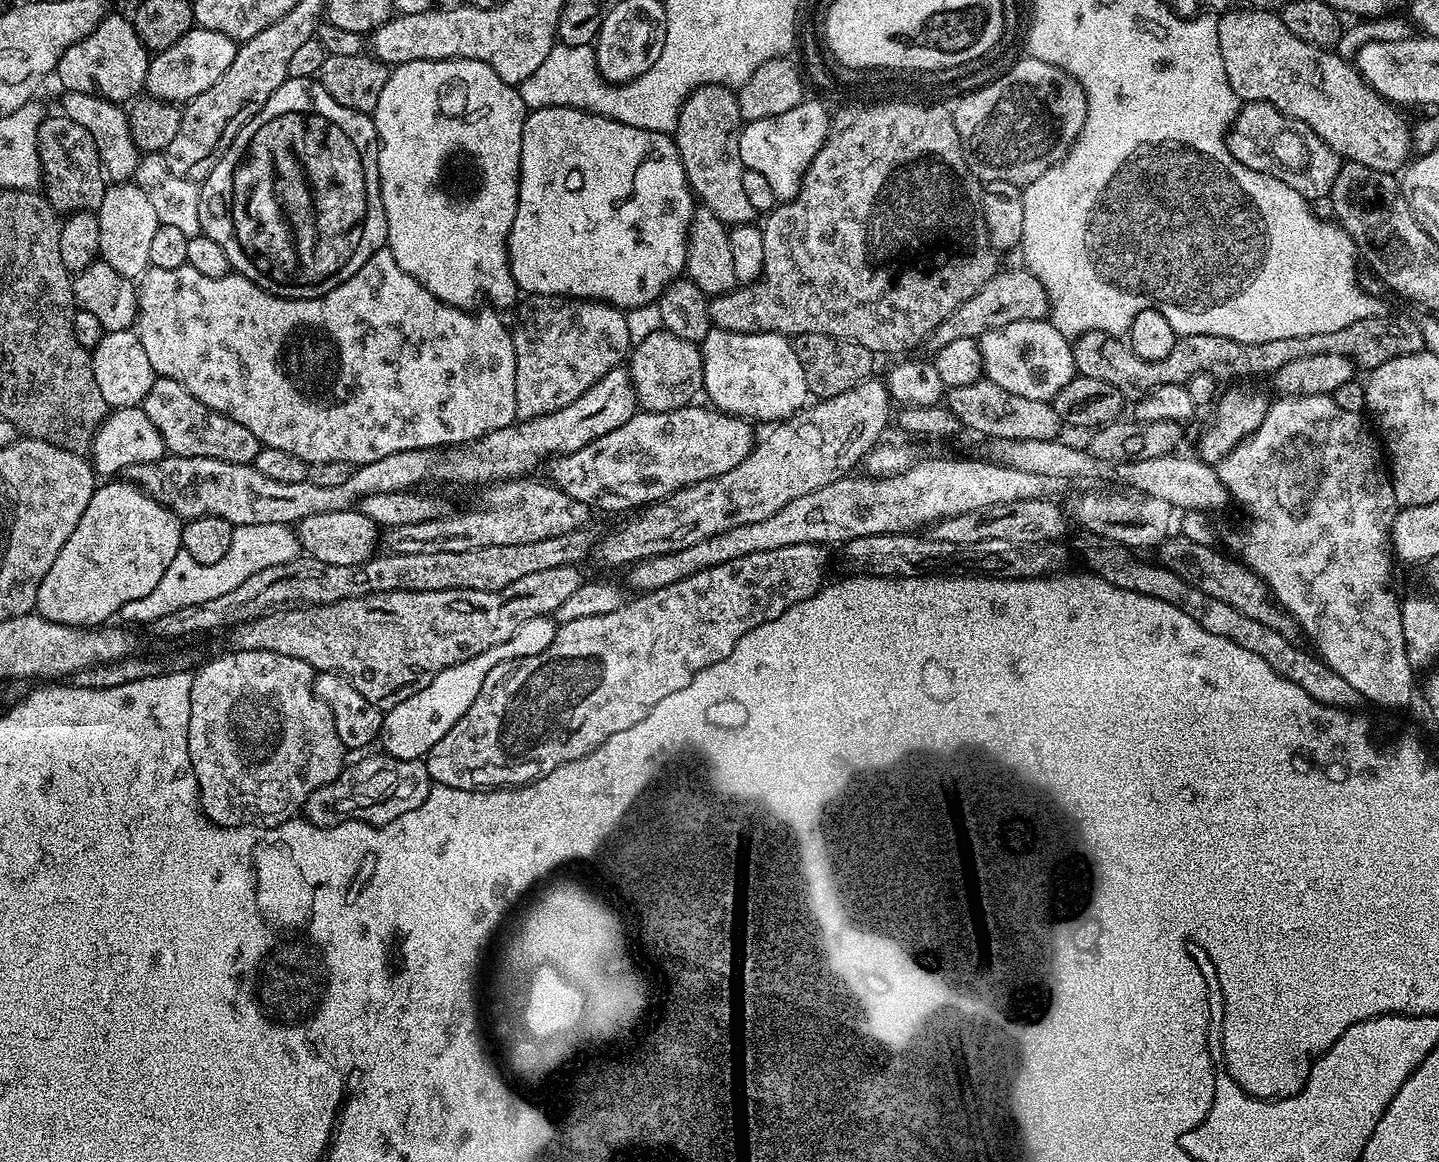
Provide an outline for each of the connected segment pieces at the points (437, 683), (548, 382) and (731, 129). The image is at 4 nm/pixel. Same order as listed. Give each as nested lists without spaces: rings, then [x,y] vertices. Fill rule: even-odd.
[[[546,616],[532,618],[530,622],[517,628],[506,642],[482,654],[471,656],[469,660],[463,660],[452,668],[443,668],[422,690],[387,709],[382,729],[383,735],[388,735],[387,755],[395,756],[398,760],[419,760],[427,757],[428,751],[444,737],[446,730],[450,730],[450,726],[454,726],[454,722],[458,722],[464,717],[466,710],[470,710],[482,686],[489,683],[491,676],[488,675],[492,668],[498,667],[503,660],[516,662],[525,656],[533,656],[546,650],[546,646],[554,642],[557,627],[555,619]]]
[[[529,295],[524,305],[519,305],[520,313],[517,314],[516,328],[511,329],[512,345],[514,346],[514,354],[516,355],[516,365],[514,366],[514,410],[516,411],[516,420],[536,419],[542,415],[550,415],[559,408],[564,408],[568,404],[574,402],[579,396],[591,387],[594,387],[604,375],[610,370],[621,367],[625,363],[626,357],[630,352],[630,330],[626,330],[626,318],[621,309],[614,308],[610,304],[603,303],[598,300],[581,300],[571,296],[537,296]]]
[[[704,84],[701,88],[695,88],[680,108],[674,133],[688,187],[692,189],[695,199],[709,208],[725,226],[748,226],[758,216],[742,190],[745,167],[738,150],[741,127],[736,92],[720,84]]]

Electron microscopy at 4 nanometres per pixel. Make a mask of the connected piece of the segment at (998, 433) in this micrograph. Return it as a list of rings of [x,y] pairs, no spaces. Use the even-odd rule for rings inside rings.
[[[981,378],[961,388],[947,389],[946,407],[958,416],[965,429],[973,428],[984,436],[993,436],[992,440],[996,442],[1022,439],[1055,440],[1061,435],[1059,432],[1060,428],[1062,429],[1062,422],[1054,411],[1052,403],[1038,398],[1022,398],[1022,394],[1010,394],[1010,390],[1002,390],[1002,386],[998,386],[993,380],[987,378]]]

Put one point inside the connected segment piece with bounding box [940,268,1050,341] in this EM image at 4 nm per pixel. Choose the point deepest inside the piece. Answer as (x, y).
(1015, 295)

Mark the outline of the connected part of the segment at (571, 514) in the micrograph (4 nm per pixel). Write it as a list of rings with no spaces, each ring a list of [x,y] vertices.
[[[536,478],[514,479],[501,481],[487,487],[478,506],[480,510],[472,508],[458,511],[450,516],[443,515],[437,522],[431,523],[429,528],[437,534],[437,549],[443,552],[461,552],[462,550],[492,548],[494,546],[514,546],[526,543],[542,542],[546,538],[558,538],[562,534],[570,534],[574,530],[585,527],[589,523],[590,508],[559,490],[553,483],[539,484]]]

